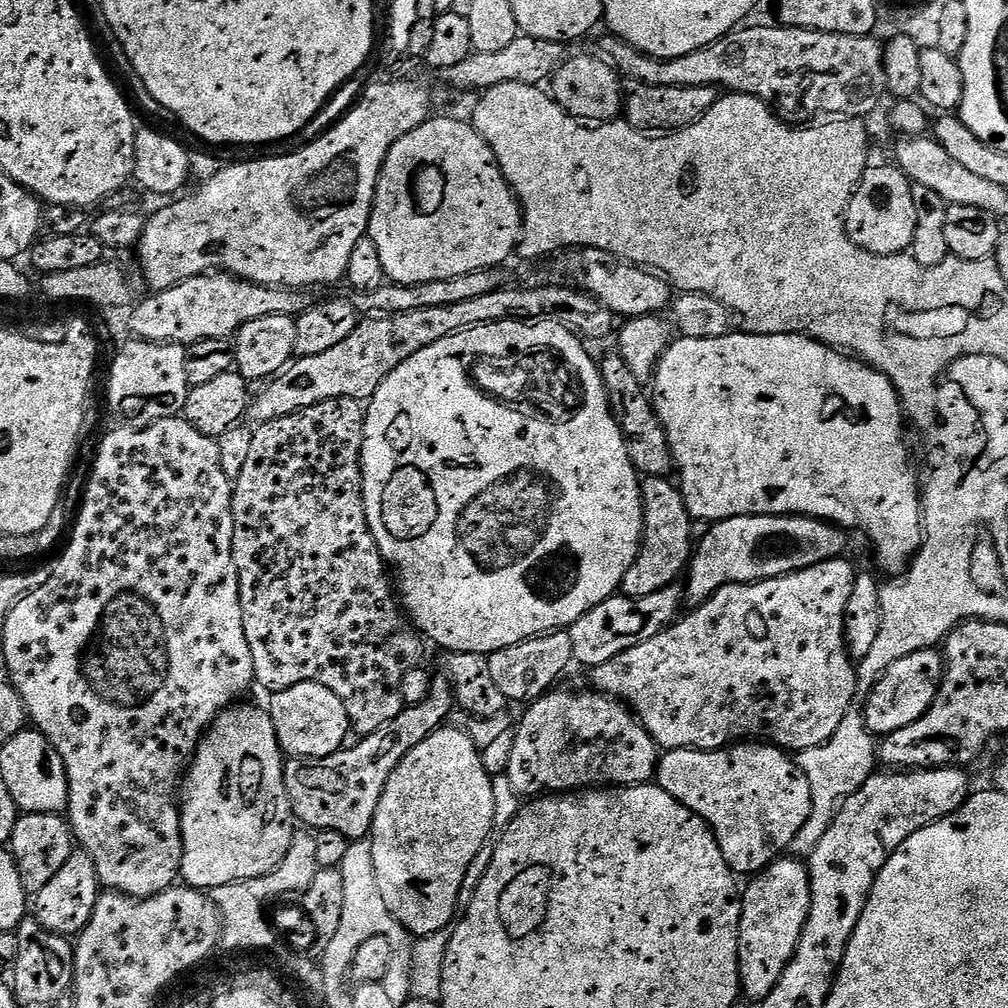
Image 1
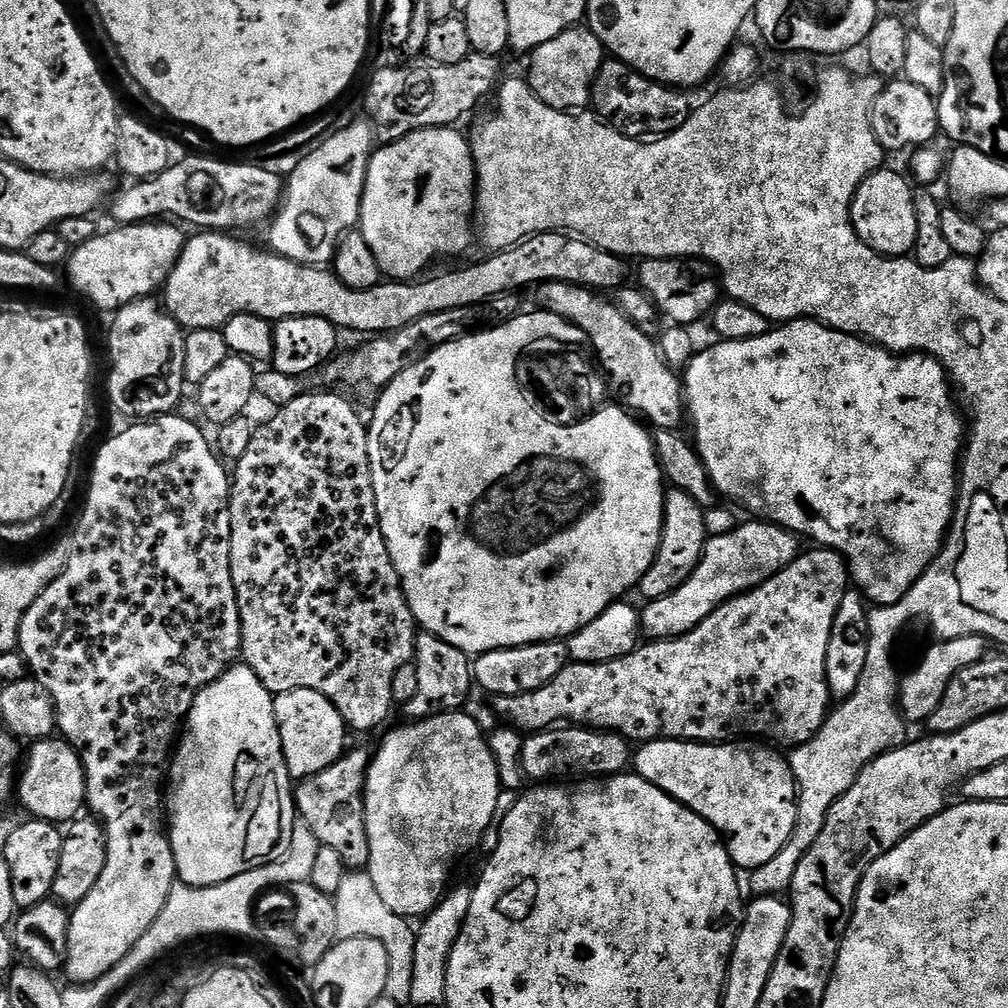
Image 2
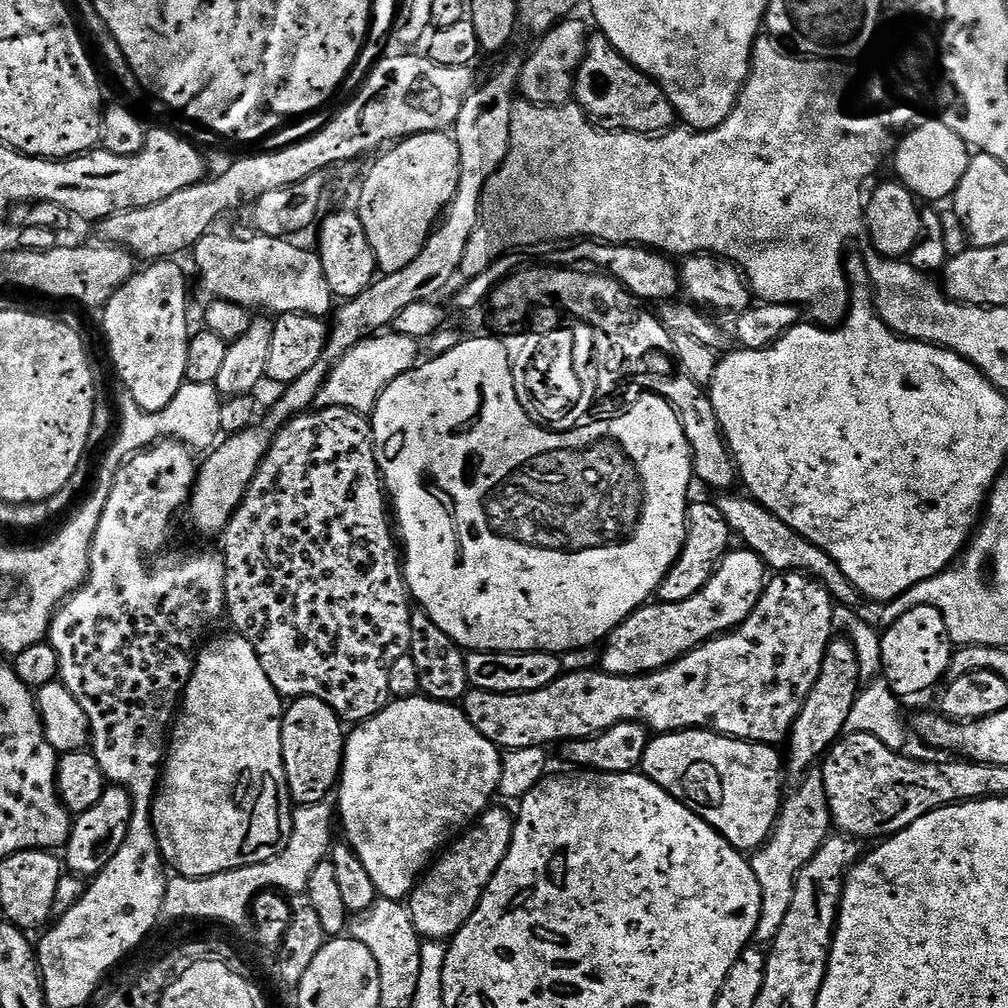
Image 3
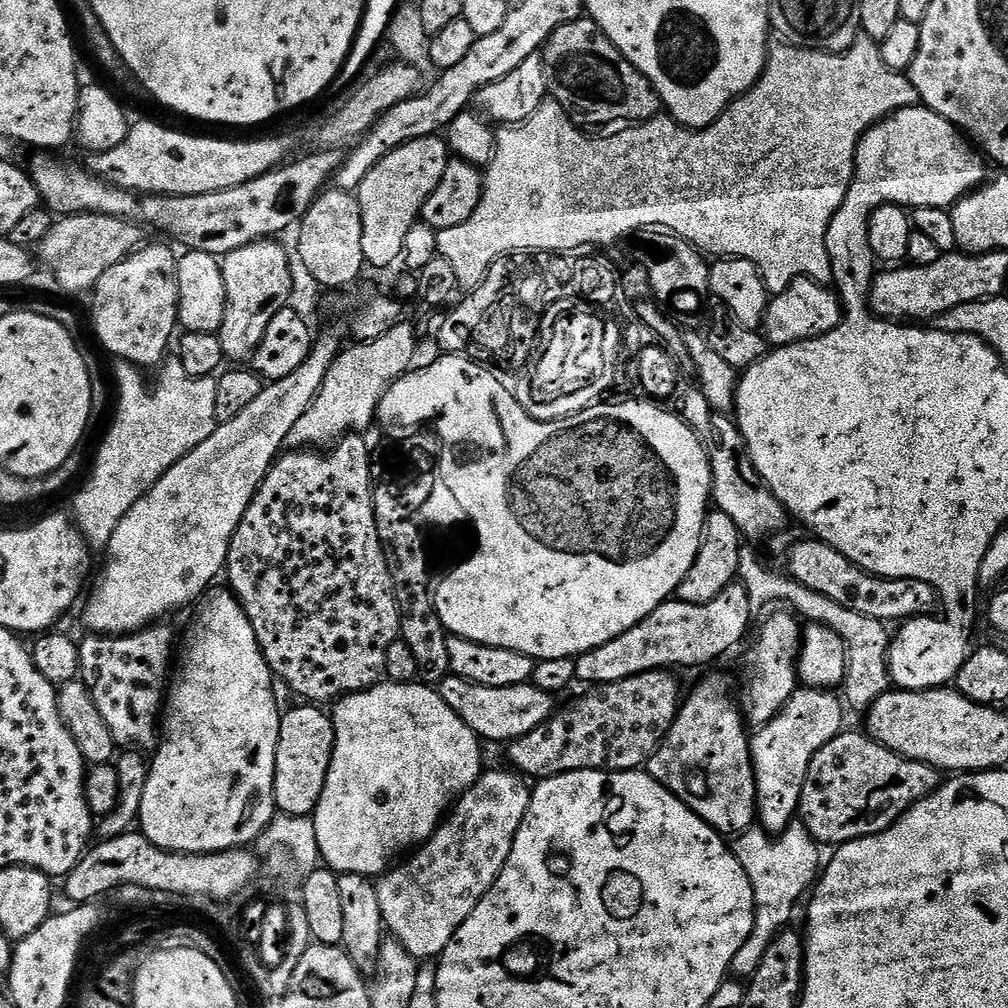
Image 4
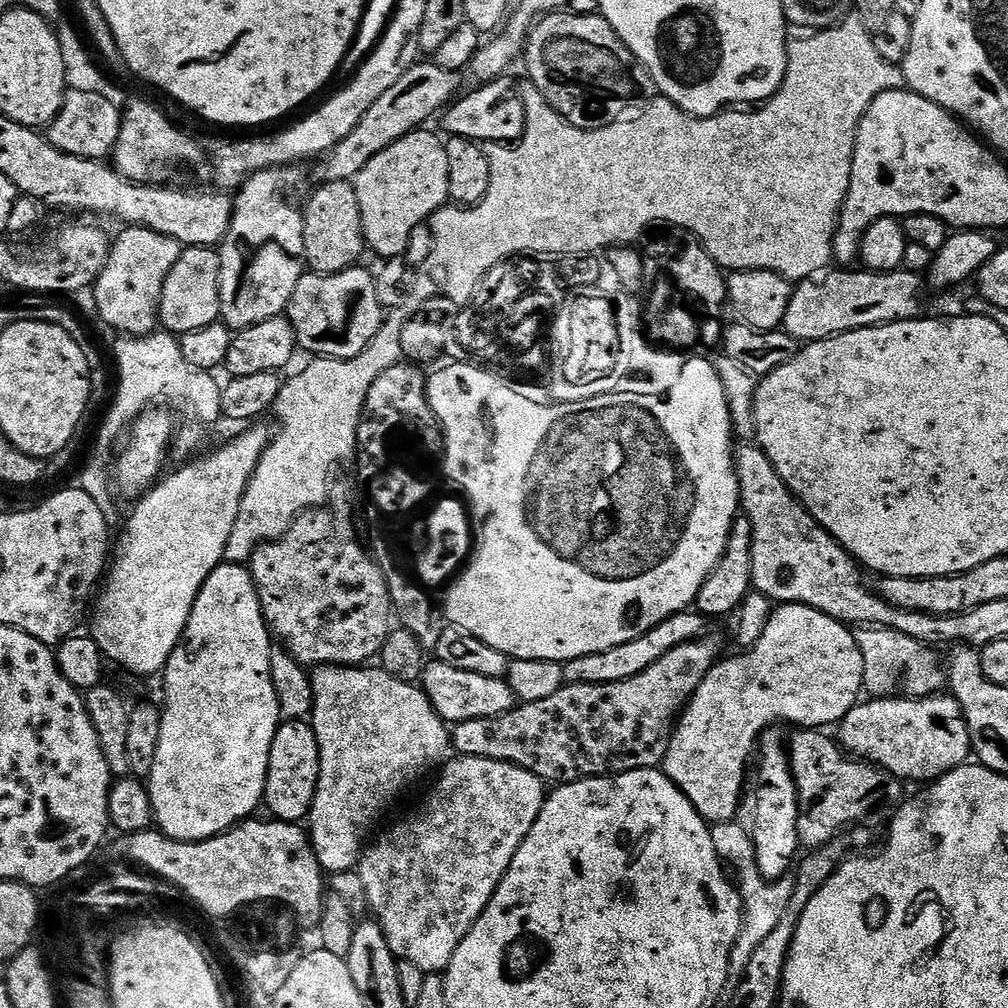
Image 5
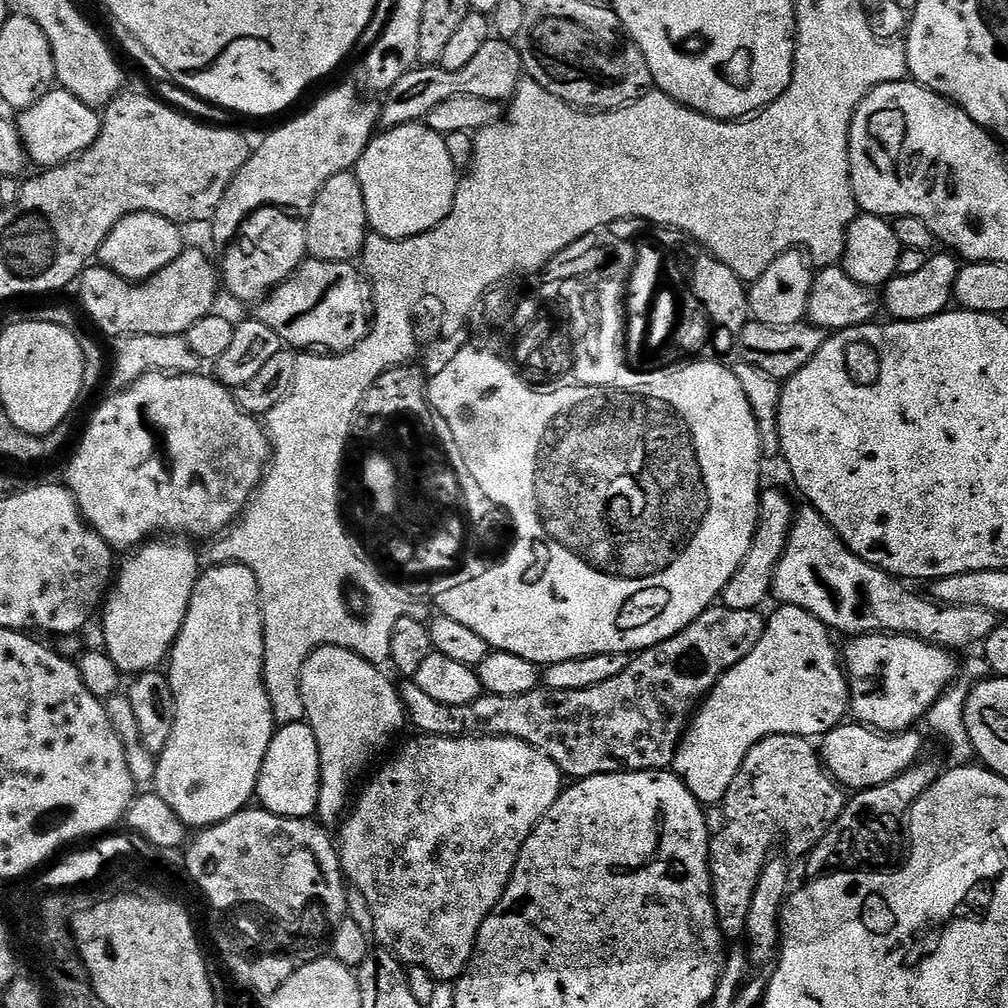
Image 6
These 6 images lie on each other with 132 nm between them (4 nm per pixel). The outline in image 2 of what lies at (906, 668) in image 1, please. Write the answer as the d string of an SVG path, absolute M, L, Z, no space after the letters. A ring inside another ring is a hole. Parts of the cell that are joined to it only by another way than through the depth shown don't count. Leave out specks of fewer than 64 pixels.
M963 636L962 638L950 638L949 640L937 639L924 652L924 657L917 662L916 668L908 672L908 677L899 681L900 694L898 703L900 712L909 725L923 725L938 710L942 698L946 694L946 686L962 670L974 666L979 660L984 659L990 652L990 641L984 636Z

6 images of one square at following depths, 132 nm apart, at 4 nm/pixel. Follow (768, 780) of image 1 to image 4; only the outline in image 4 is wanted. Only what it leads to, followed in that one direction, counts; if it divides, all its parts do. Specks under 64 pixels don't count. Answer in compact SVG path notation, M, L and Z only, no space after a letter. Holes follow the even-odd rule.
M708 676L696 690L681 703L680 712L676 715L676 721L670 726L668 737L660 743L659 750L656 751L651 758L649 758L646 771L648 775L652 776L664 788L670 789L673 794L678 797L681 802L686 805L694 814L701 816L705 822L717 832L721 834L739 834L741 832L749 831L753 827L754 821L757 819L756 815L756 779L754 778L754 770L752 769L752 749L750 747L750 732L746 727L746 717L742 711L741 705L732 697L732 690L727 682L720 676Z

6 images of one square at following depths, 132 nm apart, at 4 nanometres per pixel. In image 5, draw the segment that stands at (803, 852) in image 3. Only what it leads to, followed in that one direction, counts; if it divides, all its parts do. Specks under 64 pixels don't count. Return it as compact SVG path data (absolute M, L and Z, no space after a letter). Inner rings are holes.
M729 822L726 824L713 824L712 841L714 850L720 855L721 861L731 868L731 871L738 875L744 876L738 880L740 897L744 899L744 928L738 934L734 942L734 950L730 954L730 966L726 974L726 986L720 995L720 1004L724 1006L731 1005L734 993L737 992L742 978L746 978L746 966L750 966L750 957L753 956L754 950L767 938L774 926L782 922L782 914L786 914L786 906L794 894L792 880L785 878L775 882L769 882L761 878L760 871L756 865L756 855L754 854L754 842L752 841L749 829L740 825L740 822Z

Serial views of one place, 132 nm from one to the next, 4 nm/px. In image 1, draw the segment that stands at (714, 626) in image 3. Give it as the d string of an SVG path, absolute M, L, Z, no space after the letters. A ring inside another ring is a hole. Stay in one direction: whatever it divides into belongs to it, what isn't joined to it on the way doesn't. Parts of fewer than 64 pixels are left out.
M735 516L729 520L718 520L713 523L711 530L704 538L698 542L698 547L693 551L690 567L686 572L686 581L688 580L688 592L686 588L686 596L693 601L693 605L699 606L704 604L718 590L722 590L728 584L757 584L760 580L773 580L779 576L785 576L791 572L798 570L806 570L810 566L818 566L818 562L826 562L827 560L838 560L845 555L844 552L848 548L849 533L843 528L836 527L835 524L827 524L824 520L815 520L809 516Z

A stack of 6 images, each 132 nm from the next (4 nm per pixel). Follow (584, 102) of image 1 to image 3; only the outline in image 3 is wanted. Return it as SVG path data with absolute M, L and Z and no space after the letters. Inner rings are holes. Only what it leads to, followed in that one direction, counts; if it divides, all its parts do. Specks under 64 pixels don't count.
M564 18L552 25L547 32L539 37L540 45L526 56L520 71L518 92L532 104L545 106L563 106L573 99L576 71L584 60L586 45L590 32L584 29L584 24L576 18Z

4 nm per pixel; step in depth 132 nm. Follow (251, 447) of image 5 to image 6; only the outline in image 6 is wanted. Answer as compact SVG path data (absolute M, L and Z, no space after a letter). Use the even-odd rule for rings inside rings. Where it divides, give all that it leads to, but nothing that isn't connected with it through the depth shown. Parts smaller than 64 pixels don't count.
M160 538L155 542L145 543L143 546L135 549L131 553L132 556L124 564L124 569L119 569L118 575L115 577L114 583L111 585L110 591L102 605L102 617L104 616L104 644L102 644L103 651L107 652L108 657L114 662L114 666L118 666L118 670L122 674L139 674L142 672L150 672L159 669L161 665L167 661L171 651L172 643L176 641L176 635L182 630L182 622L186 618L186 610L190 606L190 598L192 597L192 591L196 585L196 581L200 579L202 575L202 560L196 557L196 552L191 548L191 543L188 542L176 542L180 544L171 544L171 539Z

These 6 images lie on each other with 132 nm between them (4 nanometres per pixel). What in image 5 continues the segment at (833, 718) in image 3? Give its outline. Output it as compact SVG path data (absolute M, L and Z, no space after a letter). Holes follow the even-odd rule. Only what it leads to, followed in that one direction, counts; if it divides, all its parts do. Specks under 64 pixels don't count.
M773 726L760 737L758 755L754 760L756 805L752 808L750 835L754 842L754 854L756 855L756 865L760 871L759 876L769 882L783 880L793 871L798 860L796 851L801 851L802 848L798 838L800 799L788 762L785 741L783 739L780 741L780 732L779 727Z

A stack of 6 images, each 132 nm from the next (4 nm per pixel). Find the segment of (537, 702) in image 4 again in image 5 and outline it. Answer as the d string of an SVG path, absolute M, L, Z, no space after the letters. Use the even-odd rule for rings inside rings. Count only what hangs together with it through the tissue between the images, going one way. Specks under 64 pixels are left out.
M435 658L429 659L424 665L422 687L437 714L452 726L470 722L470 718L494 718L498 714L506 714L518 704L507 679L499 680L485 678L483 674L470 674L466 670L457 670L454 666L446 666L446 662Z

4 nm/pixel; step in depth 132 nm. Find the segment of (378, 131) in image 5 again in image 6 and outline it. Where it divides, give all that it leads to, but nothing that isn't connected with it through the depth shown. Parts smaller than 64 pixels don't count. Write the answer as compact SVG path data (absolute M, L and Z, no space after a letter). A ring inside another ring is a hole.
M490 38L486 42L486 46L482 46L482 50L478 50L478 54L474 54L473 60L468 65L462 66L462 70L446 70L439 66L417 66L402 78L398 78L398 82L394 82L392 89L383 93L384 105L381 103L378 108L379 123L385 129L389 129L423 121L430 114L430 110L434 110L434 106L438 106L438 102L446 102L446 98L473 96L474 98L486 98L497 102L511 101L514 90L522 79L523 72L524 63L520 60L520 52L516 49L515 43Z

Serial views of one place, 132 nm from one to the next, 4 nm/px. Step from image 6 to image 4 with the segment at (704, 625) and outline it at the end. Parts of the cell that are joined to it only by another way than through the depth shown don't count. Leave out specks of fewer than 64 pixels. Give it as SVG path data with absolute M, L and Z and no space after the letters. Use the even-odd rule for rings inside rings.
M668 670L647 672L624 678L617 684L601 684L585 691L588 693L578 697L569 708L561 707L542 726L511 741L507 748L508 760L513 765L509 765L525 777L533 776L536 782L574 770L599 768L609 772L635 772L643 769L649 758L659 750L660 743L668 737L670 726L680 712L680 684L672 676L675 675Z

